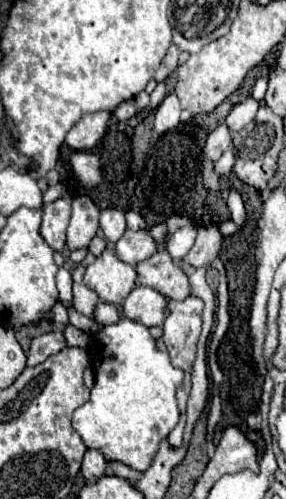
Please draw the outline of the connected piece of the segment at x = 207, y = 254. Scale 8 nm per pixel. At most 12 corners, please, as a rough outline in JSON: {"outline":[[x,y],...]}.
{"outline":[[200,227],[184,257],[192,267],[208,267],[220,255],[222,233]]}

